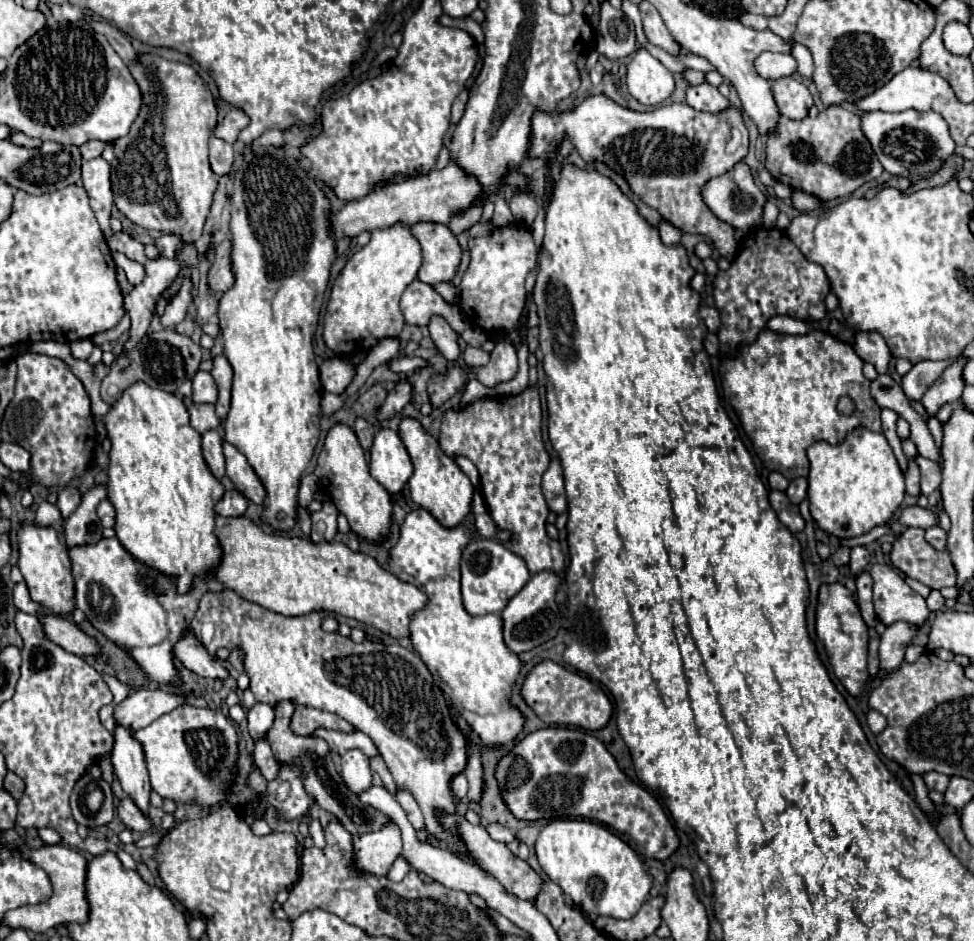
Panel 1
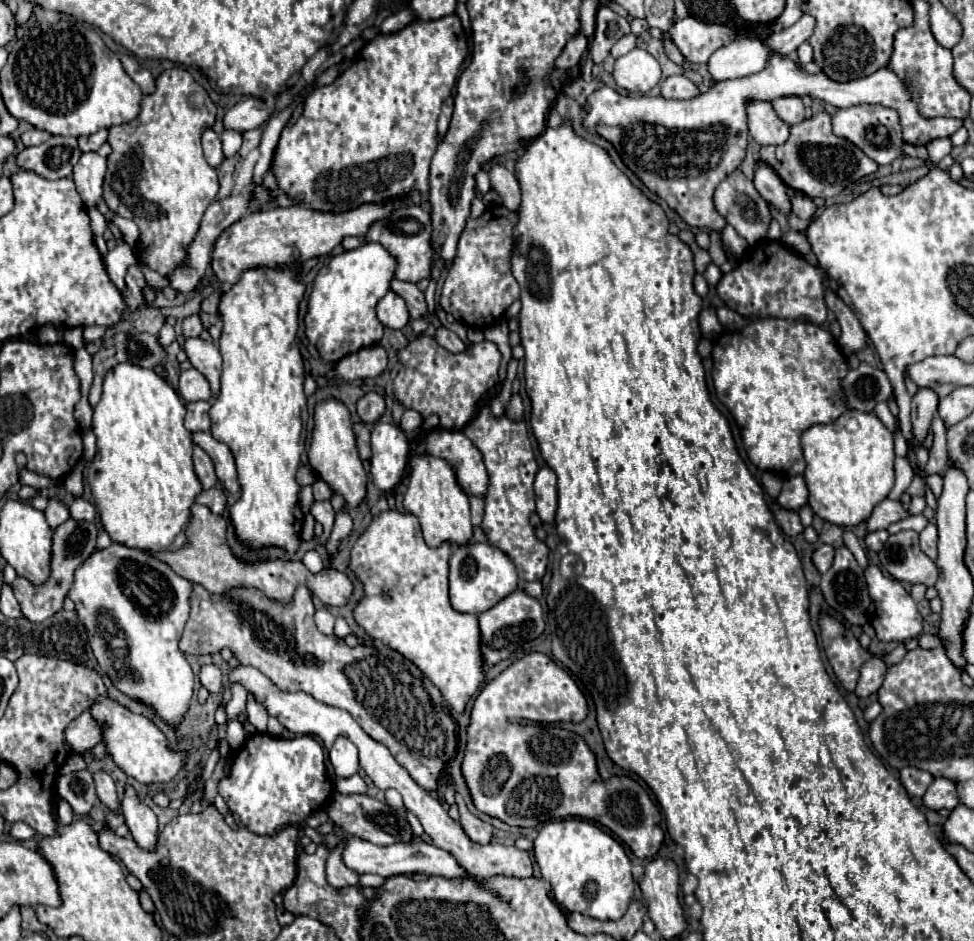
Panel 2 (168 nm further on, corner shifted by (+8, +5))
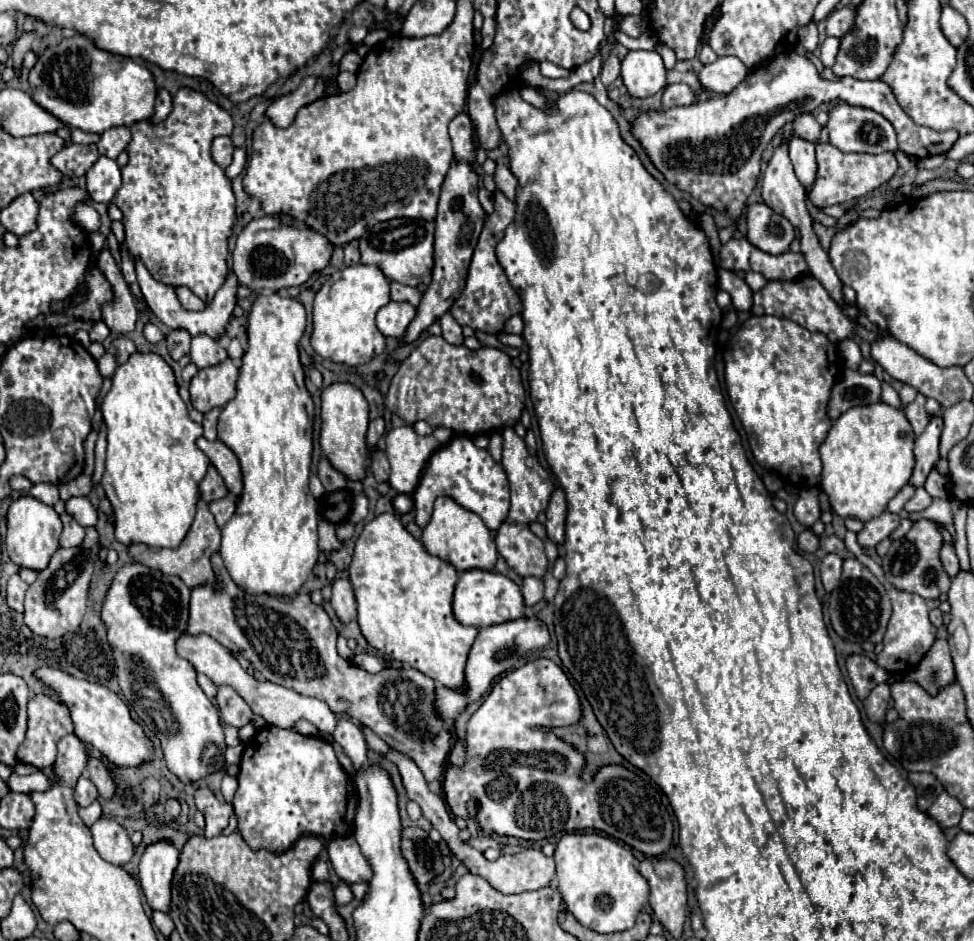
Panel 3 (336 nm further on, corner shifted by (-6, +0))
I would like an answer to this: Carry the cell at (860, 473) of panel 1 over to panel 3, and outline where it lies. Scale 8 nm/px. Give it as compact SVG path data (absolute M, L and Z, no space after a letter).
M876 403L866 407L852 407L844 415L840 415L826 441L820 445L820 459L822 459L822 491L828 495L830 507L842 519L854 517L862 523L878 517L886 511L888 501L910 481L914 469L914 433L900 409L892 409L890 405Z

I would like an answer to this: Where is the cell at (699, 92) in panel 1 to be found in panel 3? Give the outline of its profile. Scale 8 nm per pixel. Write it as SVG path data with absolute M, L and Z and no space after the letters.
M676 83L664 89L664 95L662 95L664 109L678 107L678 105L692 105L692 103L696 103L696 93L690 89L690 85Z

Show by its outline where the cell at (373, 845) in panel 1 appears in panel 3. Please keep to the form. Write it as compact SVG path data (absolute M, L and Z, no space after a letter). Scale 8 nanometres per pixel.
M342 879L338 881L338 887L336 887L336 891L334 891L334 897L336 897L336 903L338 903L338 905L346 905L346 903L350 903L350 901L354 899L350 885L348 885L346 881L342 881Z

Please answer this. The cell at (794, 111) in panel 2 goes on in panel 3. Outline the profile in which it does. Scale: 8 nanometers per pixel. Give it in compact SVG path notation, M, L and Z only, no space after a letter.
M802 113L802 115L798 115L794 121L792 121L792 127L794 127L794 135L798 135L798 137L802 137L802 139L806 139L806 141L818 141L818 137L820 137L820 131L822 131L822 127L818 125L818 121L816 121L816 117L812 115L812 113Z

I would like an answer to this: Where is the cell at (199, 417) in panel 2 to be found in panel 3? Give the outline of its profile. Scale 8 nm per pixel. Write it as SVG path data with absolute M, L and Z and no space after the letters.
M212 409L204 415L204 421L202 421L202 427L204 427L204 437L208 441L214 441L216 439L216 423L218 423L218 415L220 415L220 409Z

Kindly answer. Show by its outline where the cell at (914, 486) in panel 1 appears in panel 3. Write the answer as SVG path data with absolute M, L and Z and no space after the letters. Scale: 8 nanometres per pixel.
M918 395L918 397L914 399L914 403L910 403L910 405L904 407L904 415L906 415L908 423L912 425L916 437L924 431L924 427L926 427L926 423L928 423L928 413L926 413L926 409L924 409L924 401L926 401L926 397L924 397L924 395Z

